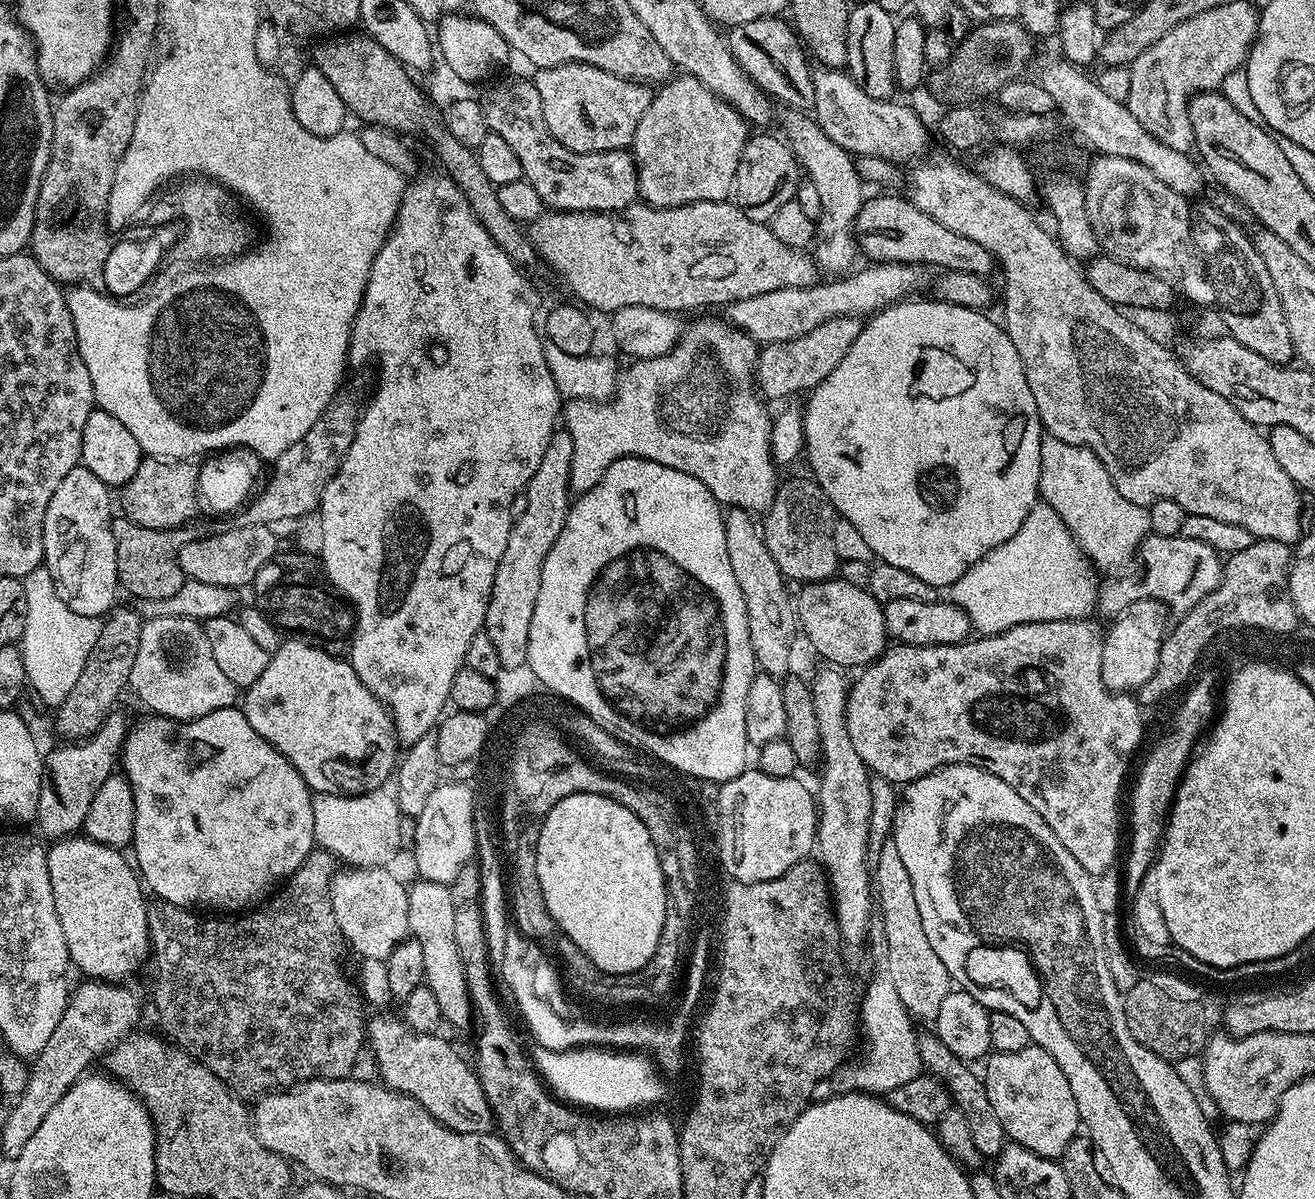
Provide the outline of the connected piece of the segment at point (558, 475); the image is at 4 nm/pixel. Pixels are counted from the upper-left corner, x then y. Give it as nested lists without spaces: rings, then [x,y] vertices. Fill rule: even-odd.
[[[566,430],[552,433],[546,446],[546,454],[542,454],[542,462],[538,462],[538,470],[530,478],[528,487],[523,494],[527,499],[526,514],[513,520],[510,538],[506,538],[506,550],[502,550],[502,562],[498,562],[498,570],[494,574],[494,586],[490,594],[490,602],[486,610],[482,631],[490,634],[494,642],[494,651],[504,668],[524,668],[528,662],[528,647],[530,646],[530,618],[534,618],[534,602],[538,602],[538,586],[542,586],[542,562],[546,562],[546,554],[550,554],[550,546],[558,542],[558,534],[562,534],[562,526],[566,526],[568,509],[570,507],[570,470],[574,458],[574,442]]]

